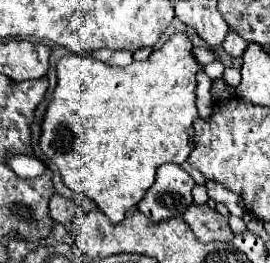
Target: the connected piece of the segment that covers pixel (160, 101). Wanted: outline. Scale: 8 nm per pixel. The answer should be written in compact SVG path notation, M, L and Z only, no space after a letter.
M188 34L170 36L162 48L148 56L148 60L132 62L124 68L108 66L92 56L82 54L68 54L56 64L58 84L42 120L40 148L56 164L62 182L80 196L90 198L112 224L122 222L126 212L142 200L146 190L154 184L158 166L166 162L182 164L188 160L192 152L192 122L198 118L198 70L200 66L192 54L192 42Z

